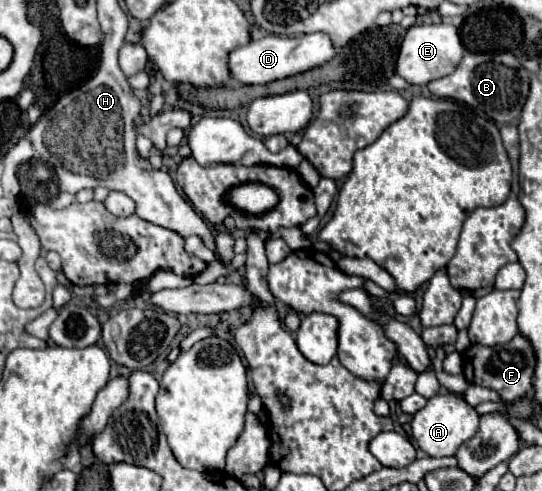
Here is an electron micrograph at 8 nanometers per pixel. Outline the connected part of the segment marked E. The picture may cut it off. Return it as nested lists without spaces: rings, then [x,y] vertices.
[[[415,24],[407,30],[399,54],[395,72],[405,78],[409,84],[429,84],[431,80],[437,80],[441,76],[447,76],[457,68],[463,56],[463,46],[457,34],[457,28],[451,24]]]

